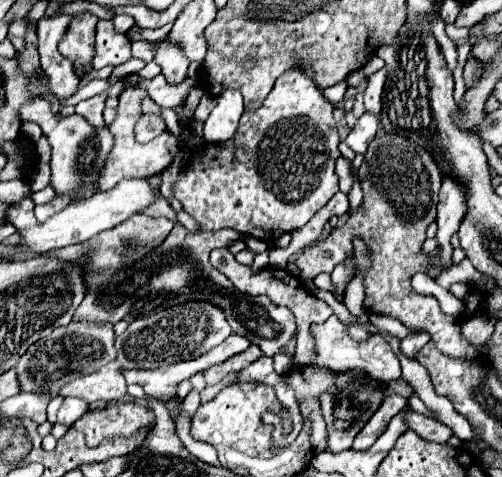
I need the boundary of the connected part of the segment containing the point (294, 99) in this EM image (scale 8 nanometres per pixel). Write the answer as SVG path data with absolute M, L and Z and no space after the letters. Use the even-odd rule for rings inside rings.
M293 70L277 78L273 90L265 98L265 104L257 112L241 116L233 138L217 144L205 144L195 154L189 162L191 166L185 166L179 172L173 196L183 204L183 210L195 218L199 230L233 228L259 240L277 240L281 234L305 226L313 214L321 210L335 192L339 192L335 162L341 152L337 146L339 136L331 102L317 92L317 86L307 76Z

